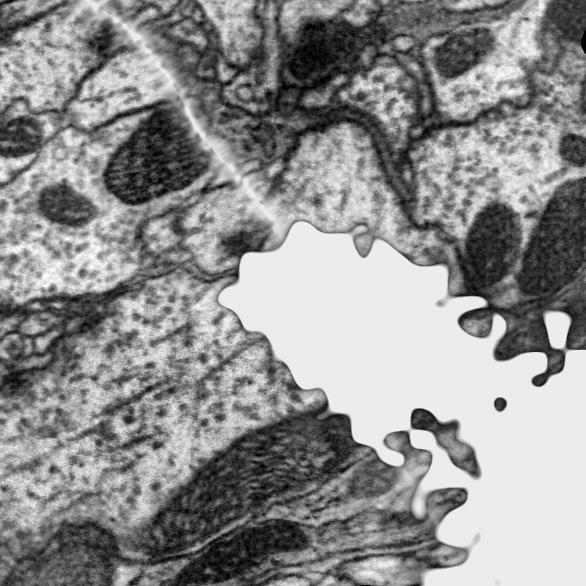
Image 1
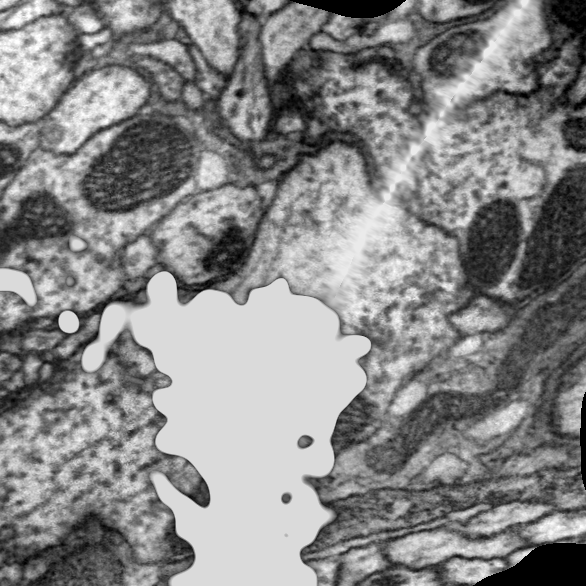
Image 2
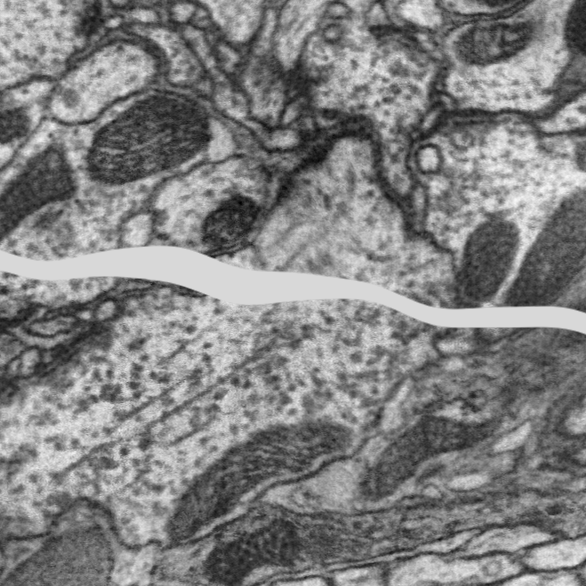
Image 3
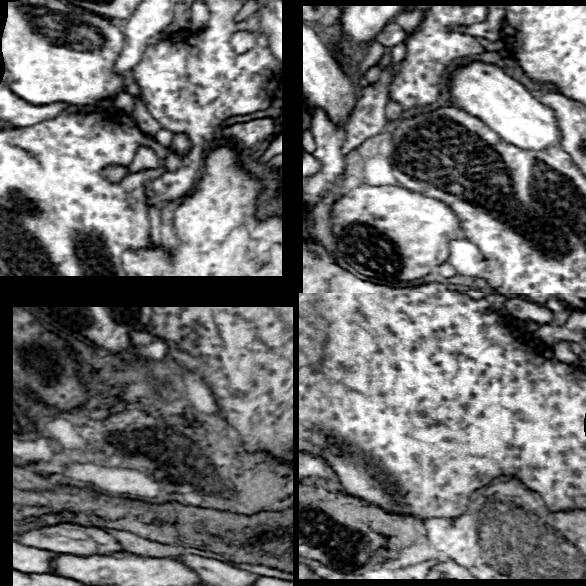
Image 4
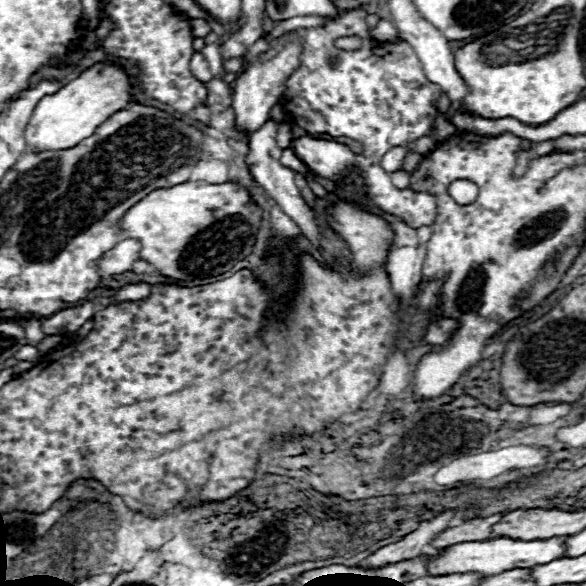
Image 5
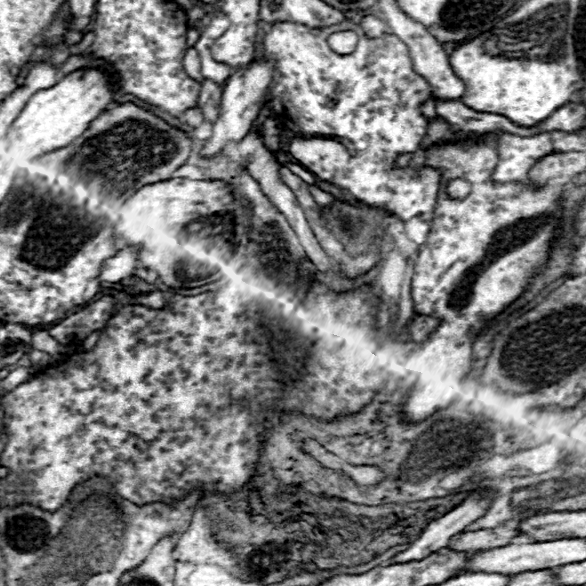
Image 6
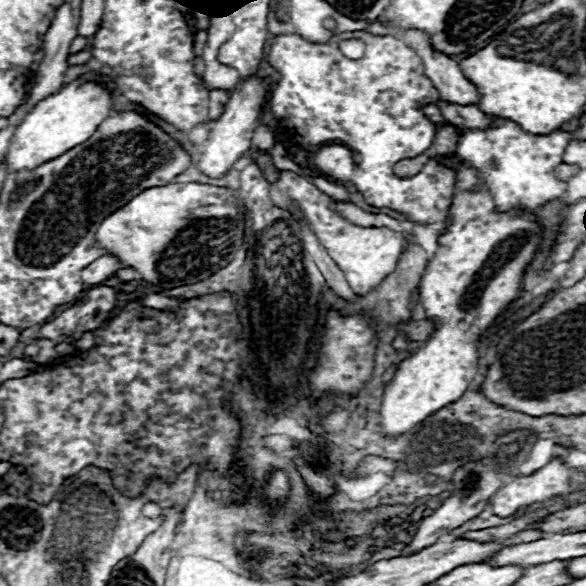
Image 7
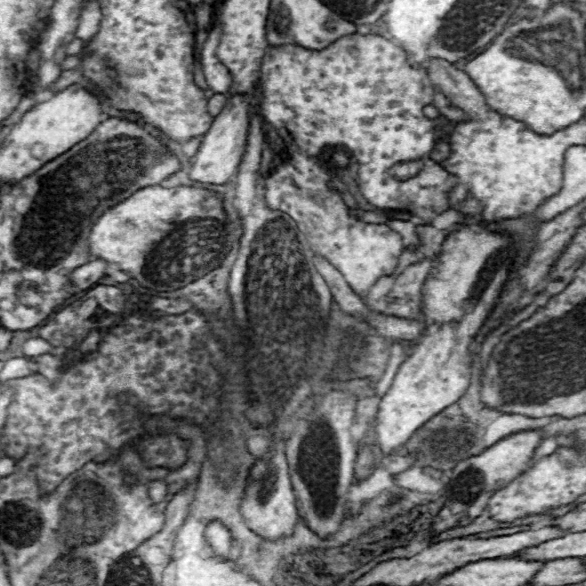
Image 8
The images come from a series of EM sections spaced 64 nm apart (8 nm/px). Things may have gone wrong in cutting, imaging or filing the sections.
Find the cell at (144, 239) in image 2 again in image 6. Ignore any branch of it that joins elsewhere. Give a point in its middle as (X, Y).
(125, 264)

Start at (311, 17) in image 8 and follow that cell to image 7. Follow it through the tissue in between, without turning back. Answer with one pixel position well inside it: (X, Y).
(295, 8)

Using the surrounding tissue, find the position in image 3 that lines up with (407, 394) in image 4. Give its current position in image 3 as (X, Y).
(184, 411)

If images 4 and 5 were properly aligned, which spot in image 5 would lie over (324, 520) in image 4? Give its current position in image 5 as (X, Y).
(267, 528)

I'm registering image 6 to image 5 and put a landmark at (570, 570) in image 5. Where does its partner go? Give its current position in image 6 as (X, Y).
(578, 574)

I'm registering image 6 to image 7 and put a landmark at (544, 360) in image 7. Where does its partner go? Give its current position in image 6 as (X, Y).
(536, 356)

